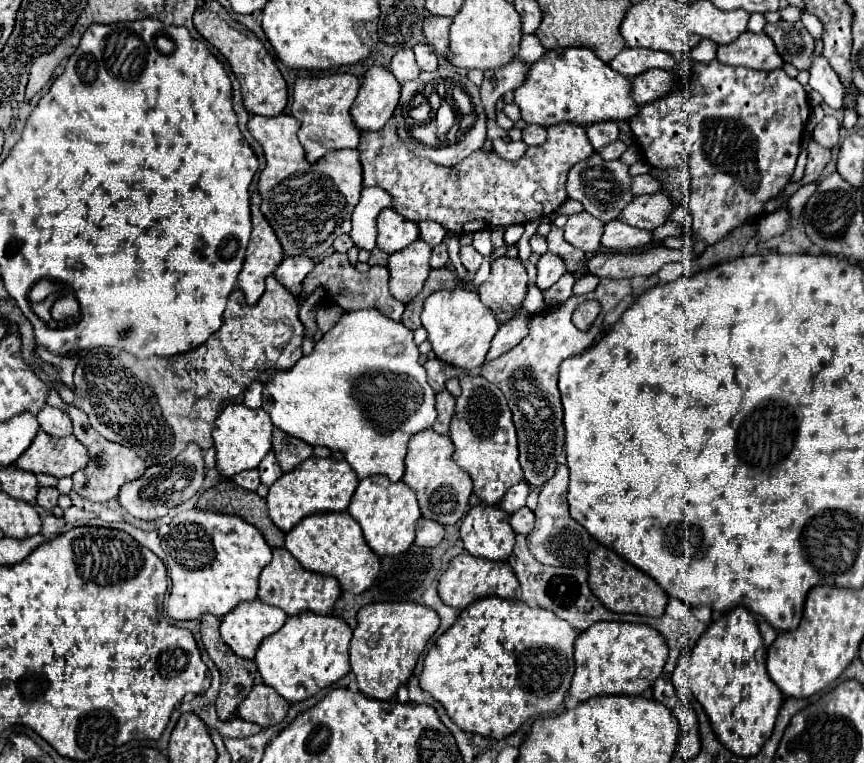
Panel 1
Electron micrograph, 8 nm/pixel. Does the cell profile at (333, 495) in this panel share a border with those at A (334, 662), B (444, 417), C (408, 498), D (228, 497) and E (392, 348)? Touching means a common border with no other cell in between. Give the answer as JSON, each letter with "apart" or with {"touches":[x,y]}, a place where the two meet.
{"A":"apart","B":"apart","C":{"touches":[352,494]},"D":{"touches":[271,519]},"E":{"touches":[352,468]}}

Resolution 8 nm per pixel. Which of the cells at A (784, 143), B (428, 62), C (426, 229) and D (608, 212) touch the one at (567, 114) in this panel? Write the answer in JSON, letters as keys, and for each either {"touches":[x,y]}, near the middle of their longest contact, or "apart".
{"A":{"touches":[636,114]},"B":"apart","C":"apart","D":"apart"}

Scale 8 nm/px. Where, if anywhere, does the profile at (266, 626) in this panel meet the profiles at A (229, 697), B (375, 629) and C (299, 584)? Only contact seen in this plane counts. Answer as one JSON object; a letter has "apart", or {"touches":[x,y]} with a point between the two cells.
{"A":{"touches":[230,647]},"B":"apart","C":{"touches":[273,605]}}

